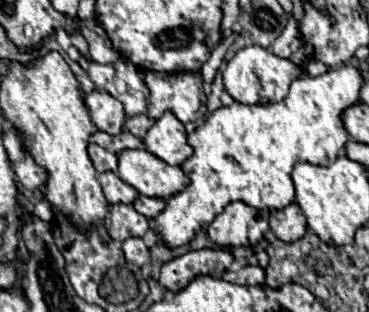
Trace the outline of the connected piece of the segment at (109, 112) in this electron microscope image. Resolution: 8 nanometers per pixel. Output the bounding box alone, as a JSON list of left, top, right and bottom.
[83,91,125,135]

